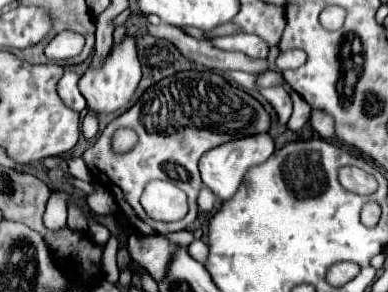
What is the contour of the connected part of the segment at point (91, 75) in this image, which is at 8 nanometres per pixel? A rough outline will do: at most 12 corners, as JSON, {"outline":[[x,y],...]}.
{"outline":[[137,41],[113,43],[79,89],[95,113],[129,107],[141,81]]}

